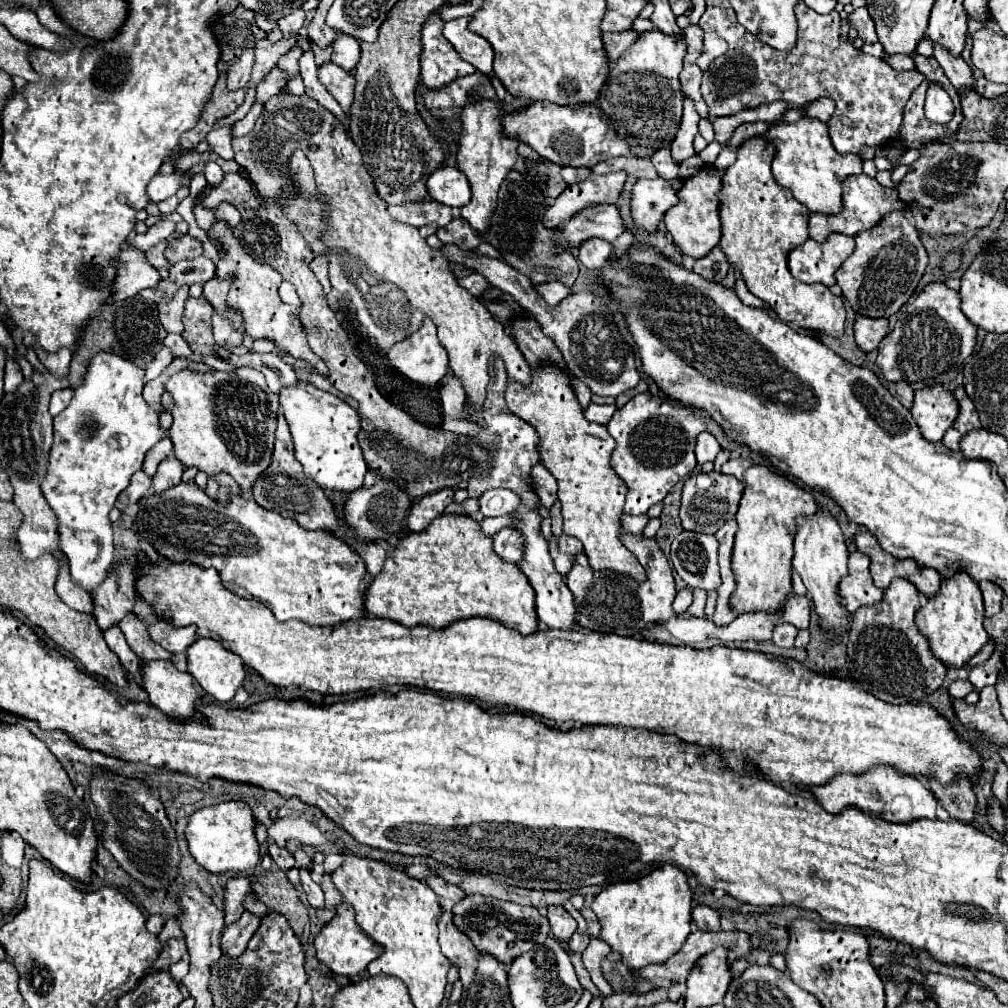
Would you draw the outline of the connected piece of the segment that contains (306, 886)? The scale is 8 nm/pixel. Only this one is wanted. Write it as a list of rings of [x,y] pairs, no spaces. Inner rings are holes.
[[[301,868],[301,886],[303,890],[307,892],[307,900],[313,908],[323,908],[323,890],[319,884],[315,884],[309,876],[309,870],[307,868]]]

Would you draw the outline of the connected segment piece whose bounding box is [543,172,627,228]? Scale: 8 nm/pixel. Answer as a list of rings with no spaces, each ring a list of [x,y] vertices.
[[[615,172],[607,176],[589,176],[581,184],[571,184],[563,190],[563,194],[555,200],[553,206],[547,208],[543,222],[555,228],[563,220],[571,220],[575,214],[585,210],[587,206],[601,206],[601,204],[617,204],[623,192],[627,174]]]

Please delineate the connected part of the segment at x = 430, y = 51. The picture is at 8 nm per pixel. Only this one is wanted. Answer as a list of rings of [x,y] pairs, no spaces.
[[[433,12],[427,20],[429,22],[423,24],[421,30],[421,82],[431,90],[439,90],[449,86],[457,78],[473,74],[475,68],[469,62],[465,62],[443,36],[445,20],[439,16],[439,12]]]

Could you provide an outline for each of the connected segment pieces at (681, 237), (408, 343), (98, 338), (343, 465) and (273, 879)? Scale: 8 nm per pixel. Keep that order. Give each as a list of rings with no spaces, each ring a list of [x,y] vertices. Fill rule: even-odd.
[[[703,166],[683,182],[683,188],[677,192],[679,194],[679,204],[675,204],[671,210],[665,214],[665,226],[673,236],[673,242],[681,248],[685,256],[691,258],[703,258],[711,248],[715,248],[721,240],[721,218],[719,218],[719,190],[723,186],[721,182],[721,172]]]
[[[429,318],[415,334],[395,344],[387,358],[393,368],[423,386],[437,386],[449,372],[447,350],[439,342],[437,326]]]
[[[133,296],[121,302],[113,302],[107,304],[103,308],[103,312],[99,312],[93,320],[91,326],[87,326],[87,332],[79,344],[79,348],[73,354],[71,360],[71,372],[69,372],[69,384],[71,388],[77,388],[79,384],[83,384],[83,374],[87,374],[89,362],[93,356],[97,356],[99,352],[111,352],[111,354],[119,354],[131,362],[135,362],[139,368],[147,368],[153,360],[153,354],[159,352],[163,348],[163,340],[165,340],[167,332],[161,326],[159,320],[159,312],[157,312],[157,304],[151,300],[145,300],[143,296]]]
[[[299,382],[293,388],[281,390],[279,402],[291,428],[295,456],[303,464],[305,474],[327,492],[351,492],[361,488],[367,474],[367,462],[357,440],[361,430],[357,410],[353,410],[335,394],[319,390],[307,382]]]
[[[281,870],[257,872],[255,882],[253,882],[253,892],[271,912],[279,912],[287,916],[295,936],[305,946],[309,940],[309,932],[311,932],[307,908],[301,904],[297,890],[287,880],[285,872]]]

